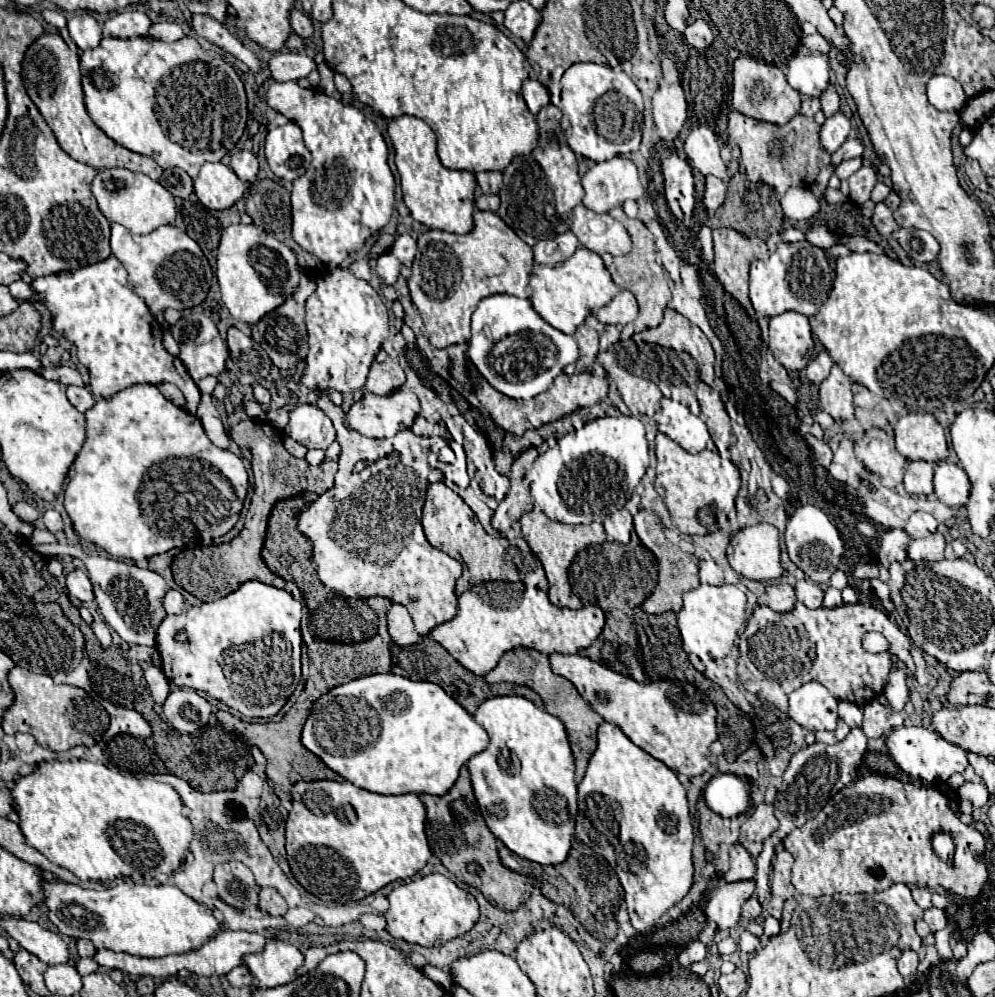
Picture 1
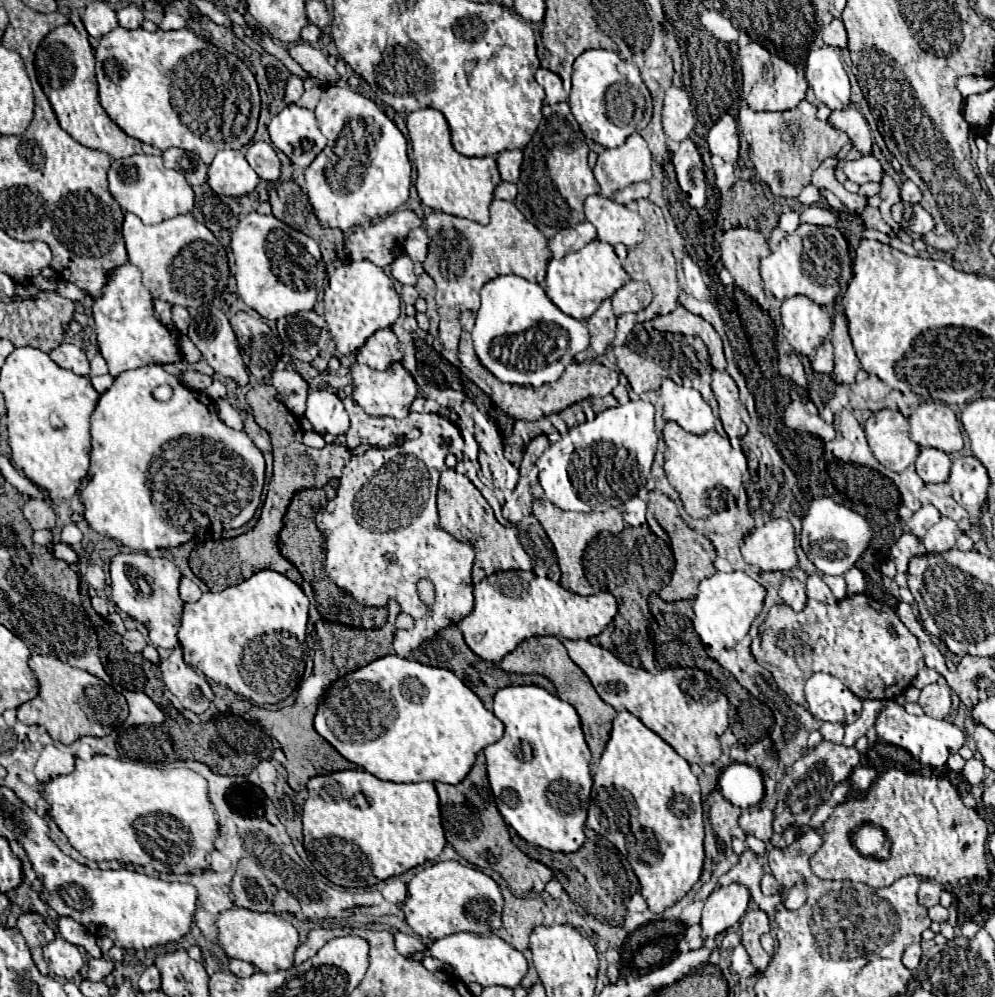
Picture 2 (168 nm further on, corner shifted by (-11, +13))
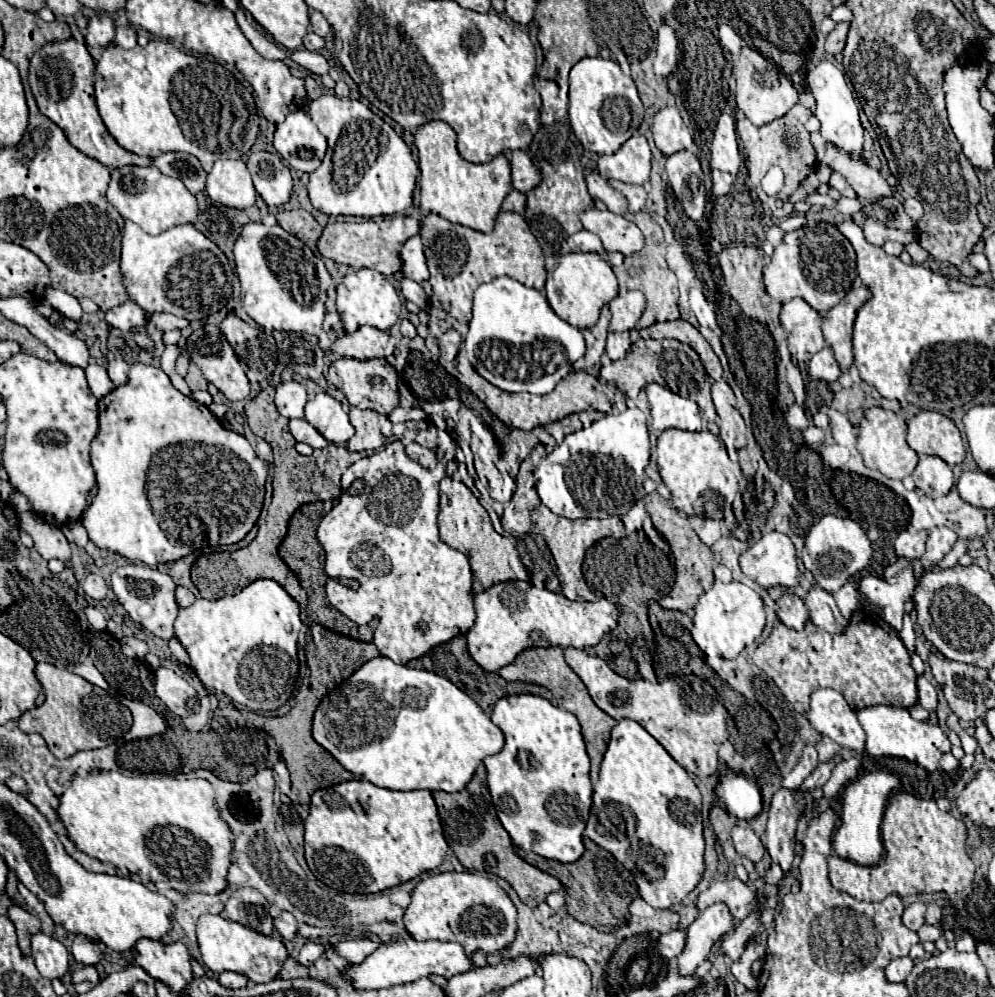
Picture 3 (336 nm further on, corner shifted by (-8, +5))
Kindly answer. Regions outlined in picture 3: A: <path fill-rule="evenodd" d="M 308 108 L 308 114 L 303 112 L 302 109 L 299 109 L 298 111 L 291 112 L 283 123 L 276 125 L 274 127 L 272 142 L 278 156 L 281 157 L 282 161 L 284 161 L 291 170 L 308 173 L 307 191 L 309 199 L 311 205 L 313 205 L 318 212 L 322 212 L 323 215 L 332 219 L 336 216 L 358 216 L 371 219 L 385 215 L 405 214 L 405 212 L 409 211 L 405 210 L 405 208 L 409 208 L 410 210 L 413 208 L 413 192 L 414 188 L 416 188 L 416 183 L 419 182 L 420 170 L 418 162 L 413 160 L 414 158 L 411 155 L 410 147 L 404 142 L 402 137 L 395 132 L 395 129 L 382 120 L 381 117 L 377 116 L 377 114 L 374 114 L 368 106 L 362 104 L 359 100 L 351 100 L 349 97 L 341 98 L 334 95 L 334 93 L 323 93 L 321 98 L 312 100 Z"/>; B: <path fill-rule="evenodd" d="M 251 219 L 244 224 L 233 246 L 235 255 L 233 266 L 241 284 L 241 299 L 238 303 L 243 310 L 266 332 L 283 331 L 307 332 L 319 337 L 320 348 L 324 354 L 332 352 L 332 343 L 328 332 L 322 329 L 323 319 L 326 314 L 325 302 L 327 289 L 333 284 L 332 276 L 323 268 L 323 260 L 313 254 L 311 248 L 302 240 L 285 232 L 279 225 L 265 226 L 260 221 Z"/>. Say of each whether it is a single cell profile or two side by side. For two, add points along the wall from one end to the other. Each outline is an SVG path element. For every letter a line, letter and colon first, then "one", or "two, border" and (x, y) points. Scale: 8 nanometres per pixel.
A: two, border (308, 114), (318, 131), (326, 139), (327, 144), (320, 163), (308, 173)
B: one

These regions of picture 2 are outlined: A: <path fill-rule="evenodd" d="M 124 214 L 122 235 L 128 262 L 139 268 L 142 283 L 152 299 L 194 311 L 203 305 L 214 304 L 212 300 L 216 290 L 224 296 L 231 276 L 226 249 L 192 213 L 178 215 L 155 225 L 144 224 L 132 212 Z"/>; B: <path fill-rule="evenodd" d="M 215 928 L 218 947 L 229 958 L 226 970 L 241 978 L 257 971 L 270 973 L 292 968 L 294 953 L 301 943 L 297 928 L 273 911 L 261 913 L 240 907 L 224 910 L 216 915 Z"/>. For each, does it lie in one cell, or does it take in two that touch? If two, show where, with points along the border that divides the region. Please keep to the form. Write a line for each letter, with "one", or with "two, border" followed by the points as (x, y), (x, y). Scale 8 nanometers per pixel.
A: one
B: two, border (229, 959), (242, 959), (250, 963), (257, 970)

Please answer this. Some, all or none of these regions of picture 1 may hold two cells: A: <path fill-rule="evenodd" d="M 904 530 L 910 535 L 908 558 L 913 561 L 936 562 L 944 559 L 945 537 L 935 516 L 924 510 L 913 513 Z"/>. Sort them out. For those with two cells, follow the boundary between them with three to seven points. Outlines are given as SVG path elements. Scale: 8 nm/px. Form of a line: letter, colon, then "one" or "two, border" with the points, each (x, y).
A: two, border (940, 529), (938, 528), (927, 536), (910, 538)

